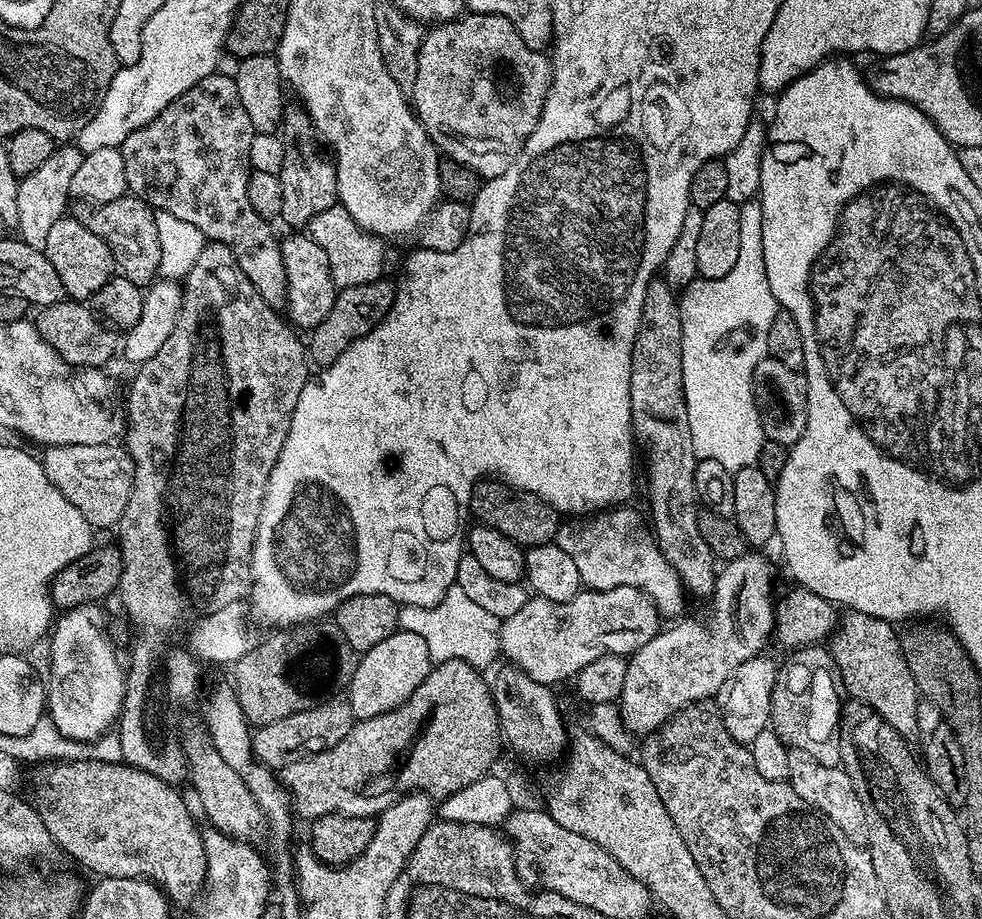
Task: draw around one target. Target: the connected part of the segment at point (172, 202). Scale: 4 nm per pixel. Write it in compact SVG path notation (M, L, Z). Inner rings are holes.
M213 74L202 78L190 90L186 90L174 102L170 102L150 123L134 130L119 146L122 162L126 162L126 182L128 192L146 201L153 210L169 212L182 222L190 222L202 230L209 240L230 250L242 266L242 274L250 278L254 290L277 310L285 307L288 291L286 290L286 266L282 266L280 240L272 233L273 225L254 214L250 198L246 195L246 182L252 173L250 162L250 142L254 129L238 98L238 86L231 76Z

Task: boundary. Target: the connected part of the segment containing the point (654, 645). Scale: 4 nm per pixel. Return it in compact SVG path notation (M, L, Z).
M752 550L736 560L729 560L719 569L716 586L710 597L712 609L709 610L704 624L700 620L677 619L673 628L665 627L657 632L654 638L650 638L650 642L646 642L646 646L642 646L628 660L626 686L622 686L618 707L622 722L629 733L655 732L675 712L688 704L713 699L719 687L734 674L738 666L765 651L764 646L768 639L773 639L776 625L774 595L772 596L772 564L756 552L759 551Z

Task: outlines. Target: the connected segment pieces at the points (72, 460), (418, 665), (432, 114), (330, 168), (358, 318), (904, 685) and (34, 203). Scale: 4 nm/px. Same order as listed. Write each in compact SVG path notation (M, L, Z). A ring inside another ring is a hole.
M111 443L98 446L54 445L43 449L46 478L50 478L62 498L66 498L66 502L70 502L73 510L80 512L93 529L119 525L126 502L130 502L134 466L127 451L118 447Z
M397 630L373 650L363 653L348 683L353 717L365 720L366 717L376 717L386 710L396 709L422 684L433 662L426 642L418 634L406 630Z
M469 11L467 14L461 15L455 20L447 20L445 24L433 23L431 27L425 31L424 41L418 54L418 74L414 78L414 86L410 89L410 103L417 118L420 120L420 124L428 131L428 137L433 140L436 145L443 145L443 140L448 140L447 155L451 157L451 159L466 165L467 168L474 170L482 178L491 178L502 174L506 170L510 170L514 158L518 158L518 154L522 150L526 138L530 138L534 126L538 126L540 115L546 102L548 87L551 85L551 59L549 59L544 52L530 50L530 46L526 46L526 42L522 42L522 38L514 30L514 26L510 21L502 18L498 14Z
M285 107L282 121L282 139L285 143L286 159L282 162L279 177L282 182L282 210L279 219L289 224L289 229L303 229L322 210L337 203L336 166L327 155L320 153L321 141L312 127L312 120L303 107Z
M381 278L374 282L362 282L360 286L339 289L334 298L334 306L330 306L330 314L326 314L326 318L322 318L322 322L317 328L311 329L312 341L309 339L306 344L306 352L311 363L330 366L338 358L338 354L342 354L342 350L346 350L346 346L350 346L355 340L367 334L374 325L384 321L384 316L390 310L395 297L396 284L388 281L388 278Z
M851 610L843 614L845 616L839 617L830 637L830 651L835 671L842 684L844 679L848 687L847 695L872 707L882 719L890 722L890 726L894 726L894 730L898 730L900 736L912 738L920 728L920 708L916 703L921 703L922 697L916 691L910 666L906 666L897 629L892 629L895 627L889 621L870 614Z
M68 142L58 146L50 158L46 158L43 166L38 166L34 174L23 177L18 186L18 218L14 221L19 239L26 242L26 246L44 249L46 237L50 234L50 226L54 222L65 219L70 208L70 181L82 166L85 153L76 147L75 143ZM65 147L65 148L64 148Z

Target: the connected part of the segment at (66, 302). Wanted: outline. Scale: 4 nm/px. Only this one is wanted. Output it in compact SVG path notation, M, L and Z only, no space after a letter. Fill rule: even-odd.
M65 298L50 306L40 308L37 313L36 318L34 317L34 325L38 334L64 359L66 364L71 364L76 369L103 369L104 363L115 352L117 355L117 333L101 320L87 303Z

